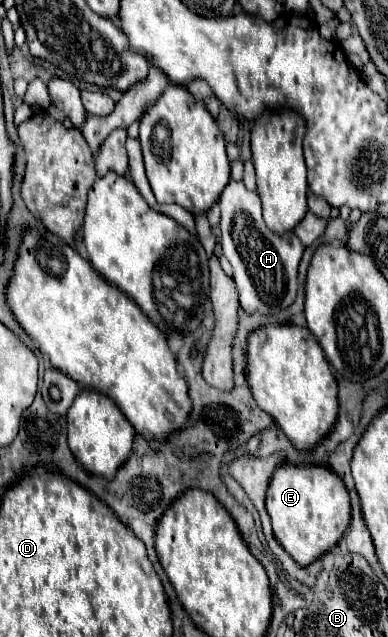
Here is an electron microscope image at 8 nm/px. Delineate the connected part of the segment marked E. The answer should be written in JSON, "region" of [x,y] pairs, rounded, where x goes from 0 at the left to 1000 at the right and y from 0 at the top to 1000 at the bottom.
{"region":[[[727,730],[701,749],[686,786],[706,843],[768,887],[794,887],[845,868],[902,824],[902,780],[887,755],[825,730]]]}

